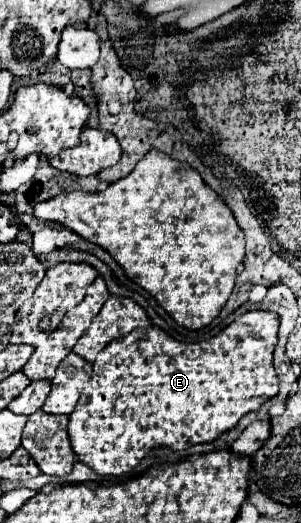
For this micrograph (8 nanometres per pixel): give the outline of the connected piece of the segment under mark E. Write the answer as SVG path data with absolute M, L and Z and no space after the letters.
M252 310L204 342L178 342L168 338L162 328L148 326L106 344L94 360L92 376L68 422L70 444L78 460L100 476L126 474L156 446L184 450L190 444L212 442L222 432L234 428L244 414L258 410L266 400L278 394L278 376L272 366L278 326L280 318L276 312Z

